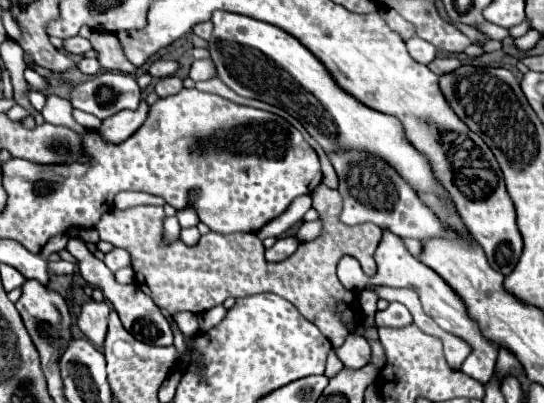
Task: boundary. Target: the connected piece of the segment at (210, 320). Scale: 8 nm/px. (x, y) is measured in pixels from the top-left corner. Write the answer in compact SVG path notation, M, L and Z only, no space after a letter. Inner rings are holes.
M210 309L210 313L200 315L200 331L208 331L210 327L218 325L226 317L226 309Z

